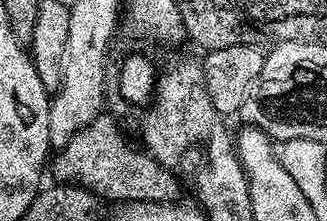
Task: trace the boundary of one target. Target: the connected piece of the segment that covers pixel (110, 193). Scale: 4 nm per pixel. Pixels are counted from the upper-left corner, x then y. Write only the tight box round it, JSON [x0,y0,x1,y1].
[50,115,180,203]

